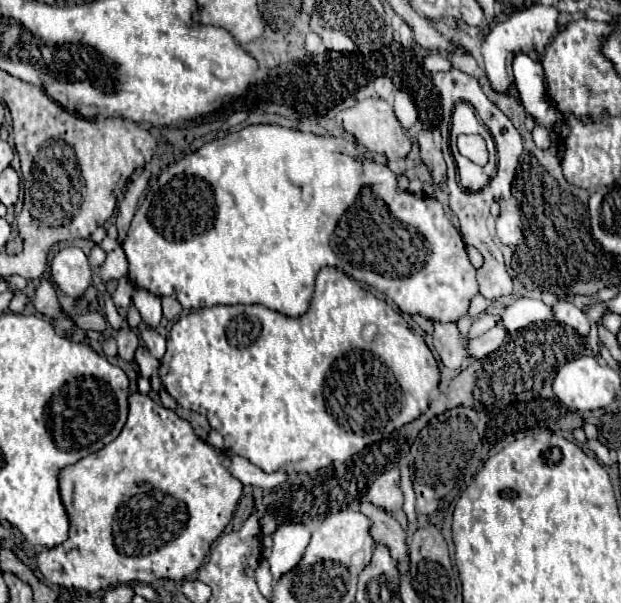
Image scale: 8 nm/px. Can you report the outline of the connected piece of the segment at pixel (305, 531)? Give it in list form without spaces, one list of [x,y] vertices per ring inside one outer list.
[[[283,522],[273,532],[273,552],[269,556],[273,580],[293,570],[309,544],[309,528],[301,522]]]

